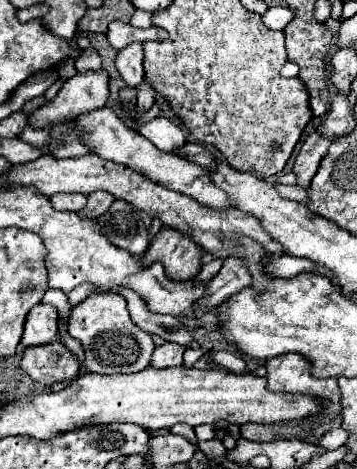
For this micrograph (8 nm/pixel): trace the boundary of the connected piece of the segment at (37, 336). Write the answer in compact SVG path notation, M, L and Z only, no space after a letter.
M35 304L25 320L23 346L41 346L57 340L57 310L51 304Z

